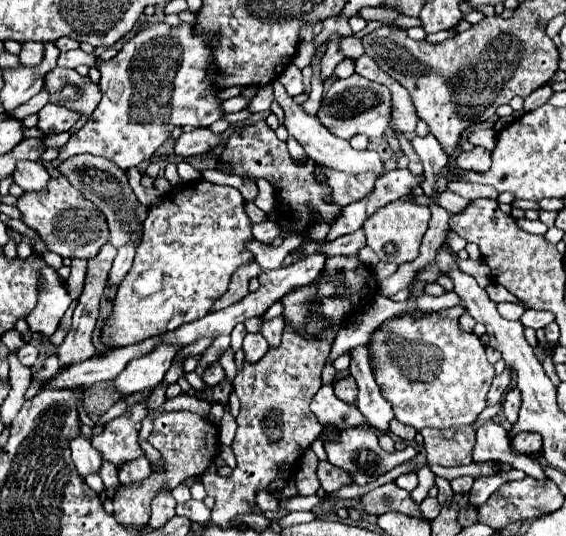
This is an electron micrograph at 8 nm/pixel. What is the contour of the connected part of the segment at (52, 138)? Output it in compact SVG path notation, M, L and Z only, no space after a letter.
M63 132L60 134L46 135L42 137L41 140L47 148L54 148L64 146L68 142L69 138L69 132Z

